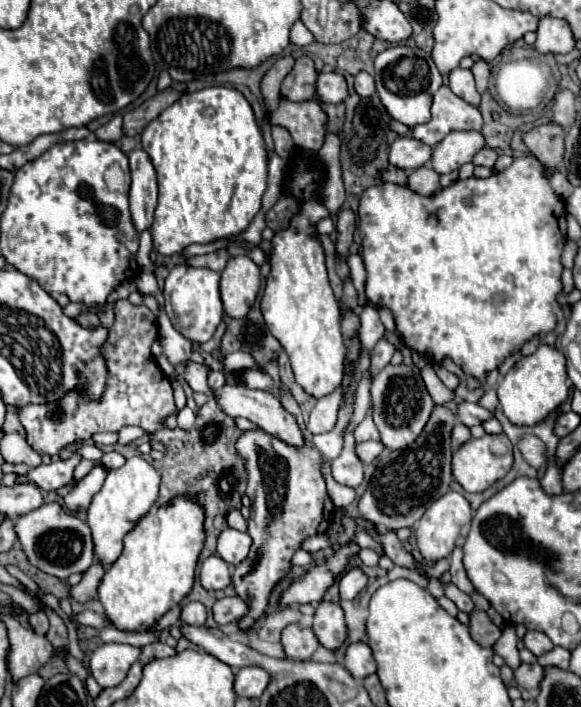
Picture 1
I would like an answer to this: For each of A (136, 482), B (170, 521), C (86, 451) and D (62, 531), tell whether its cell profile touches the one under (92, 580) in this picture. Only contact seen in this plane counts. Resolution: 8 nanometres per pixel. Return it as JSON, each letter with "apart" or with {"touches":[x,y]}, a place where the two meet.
{"A":{"touches":[100,563]},"B":{"touches":[100,584]},"C":"apart","D":{"touches":[88,566]}}

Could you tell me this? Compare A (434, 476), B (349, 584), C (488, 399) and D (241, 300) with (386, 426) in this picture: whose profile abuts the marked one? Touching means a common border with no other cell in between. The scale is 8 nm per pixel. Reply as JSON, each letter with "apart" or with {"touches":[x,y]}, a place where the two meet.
{"A":{"touches":[417,437]},"B":"apart","C":"apart","D":"apart"}

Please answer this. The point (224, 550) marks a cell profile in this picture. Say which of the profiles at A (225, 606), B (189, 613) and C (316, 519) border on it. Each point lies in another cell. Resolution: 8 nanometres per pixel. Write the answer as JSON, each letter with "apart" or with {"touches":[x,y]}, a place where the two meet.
{"A":"apart","B":"apart","C":{"touches":[248,550]}}

